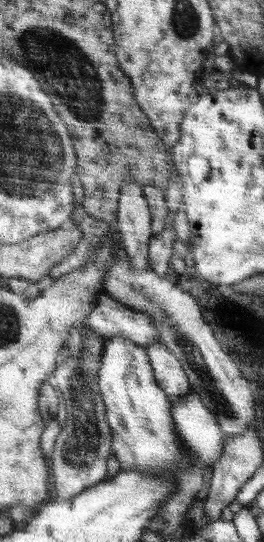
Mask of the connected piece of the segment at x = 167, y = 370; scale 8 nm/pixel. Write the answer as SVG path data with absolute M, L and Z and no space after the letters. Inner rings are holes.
M163 343L147 345L146 349L150 354L151 364L154 365L158 384L162 385L163 392L173 402L191 393L191 385L181 363Z

